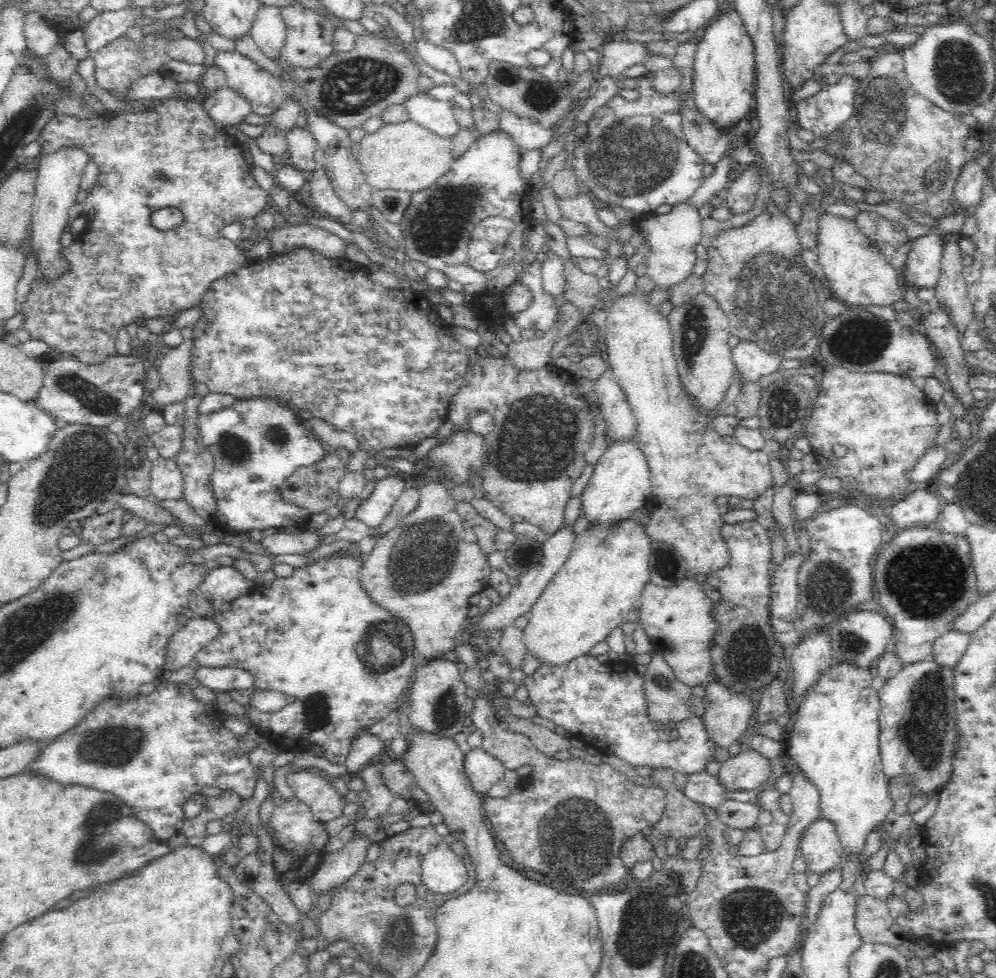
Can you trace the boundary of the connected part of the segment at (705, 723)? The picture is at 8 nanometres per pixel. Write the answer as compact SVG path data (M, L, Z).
M713 679L704 685L704 714L699 716L700 722L708 740L717 748L727 749L747 734L753 714L750 697L732 695Z

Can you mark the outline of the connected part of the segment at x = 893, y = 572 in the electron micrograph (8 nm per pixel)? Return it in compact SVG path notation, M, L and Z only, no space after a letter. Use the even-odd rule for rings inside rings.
M934 528L898 533L876 556L875 587L890 614L897 643L894 654L904 666L929 658L934 642L949 631L949 622L979 598L965 537L938 535ZM922 592L922 594L912 594Z

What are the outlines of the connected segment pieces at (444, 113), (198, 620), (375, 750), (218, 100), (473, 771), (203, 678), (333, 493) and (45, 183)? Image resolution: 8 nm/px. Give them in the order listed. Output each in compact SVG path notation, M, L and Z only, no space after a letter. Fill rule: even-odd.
M418 94L405 103L412 121L441 139L452 140L462 129L448 102Z
M198 616L183 624L182 630L172 638L165 664L165 670L176 672L189 666L194 654L219 638L222 625L212 617Z
M363 733L354 742L346 755L344 762L349 772L349 778L356 776L361 770L368 767L384 752L385 740L374 733Z
M226 86L215 91L212 95L202 98L204 108L214 124L237 126L251 112L250 105L244 98L236 95Z
M482 745L468 748L464 753L465 771L474 790L480 795L486 795L493 784L503 778L506 769L504 764Z
M199 667L194 669L193 678L214 694L230 689L244 690L253 685L253 676L239 668Z
M329 450L326 460L315 464L314 467L301 467L290 478L286 478L284 484L279 488L280 499L284 503L308 513L308 516L325 513L326 510L330 510L330 508L341 502L339 482L346 474L344 468L351 457L347 452Z
M64 148L56 155L40 155L38 176L35 182L33 203L31 206L31 223L26 253L34 258L33 283L43 288L51 288L64 280L72 272L72 263L62 246L62 236L69 231L71 221L70 208L76 204L76 195L80 192L80 177L88 163L84 153Z

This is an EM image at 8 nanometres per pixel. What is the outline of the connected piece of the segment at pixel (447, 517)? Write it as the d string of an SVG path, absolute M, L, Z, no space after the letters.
M428 482L419 487L418 509L399 523L399 526L384 538L376 541L372 552L364 558L358 572L358 585L377 607L388 611L401 620L414 640L413 655L417 667L434 661L442 661L456 647L460 623L467 617L468 598L489 588L492 569L488 565L487 554L472 528L456 511L457 504L450 491L439 482Z

